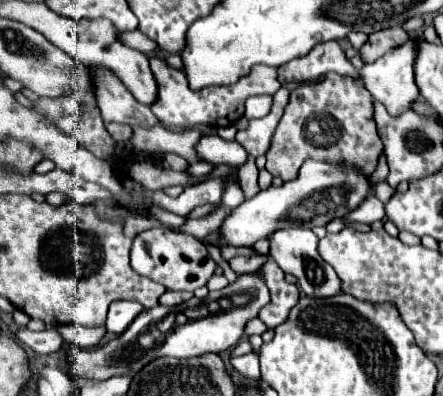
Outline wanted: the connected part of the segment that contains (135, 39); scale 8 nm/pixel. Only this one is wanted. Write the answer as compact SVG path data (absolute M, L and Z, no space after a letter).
M134 29L134 31L120 31L118 37L122 39L122 43L126 43L126 47L134 47L136 51L142 51L142 53L148 53L148 51L152 51L156 47L156 43L150 41L138 29Z

